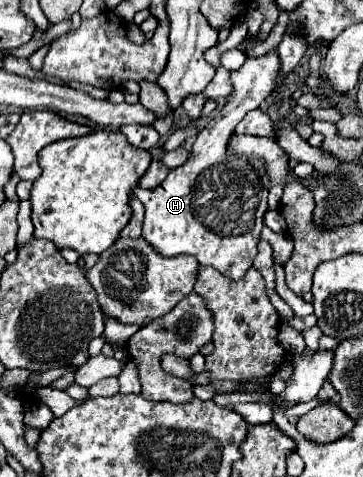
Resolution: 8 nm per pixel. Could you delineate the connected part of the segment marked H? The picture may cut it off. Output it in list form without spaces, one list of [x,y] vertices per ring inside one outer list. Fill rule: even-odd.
[[[276,48],[264,56],[248,58],[240,70],[231,71],[232,92],[198,134],[190,158],[182,166],[172,168],[158,188],[134,190],[134,196],[146,208],[142,238],[158,254],[192,254],[200,266],[212,266],[230,280],[240,280],[254,264],[264,214],[268,210],[268,192],[258,172],[250,168],[244,158],[228,154],[226,142],[246,112],[256,110],[274,92],[280,72],[282,62]]]

